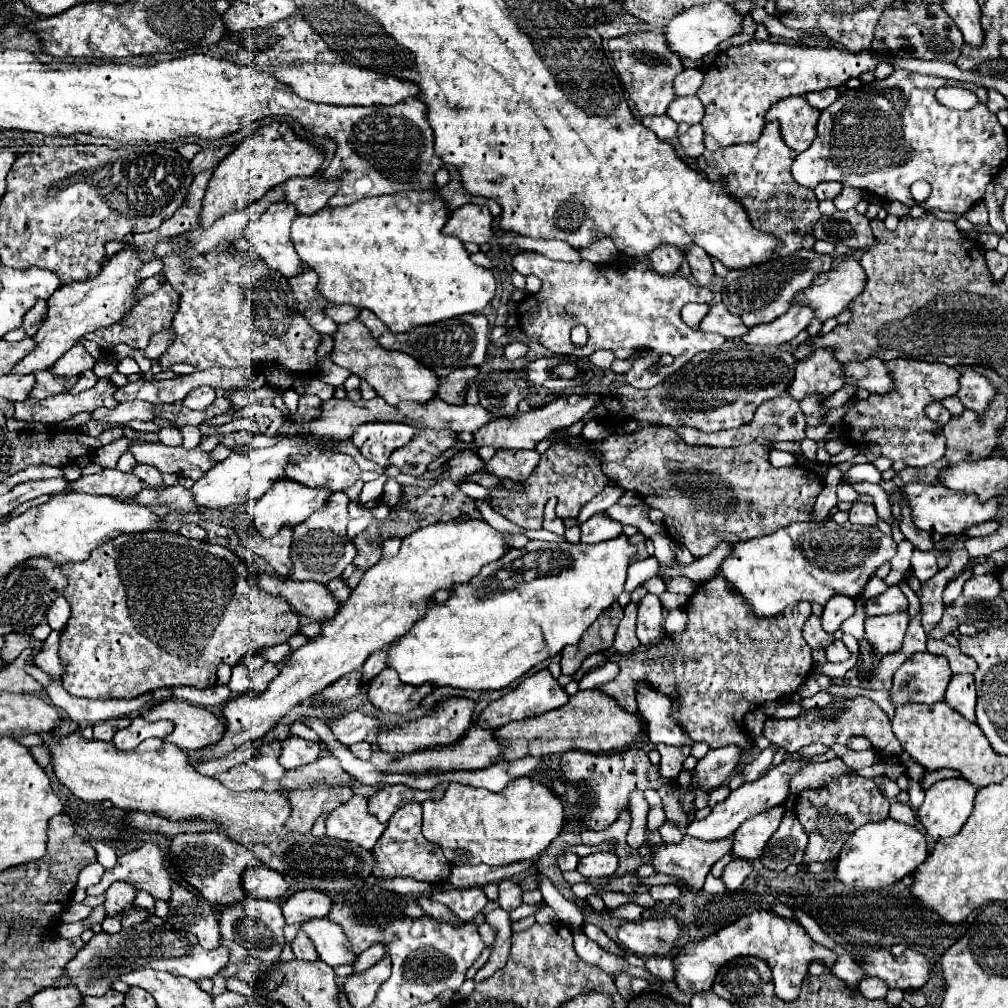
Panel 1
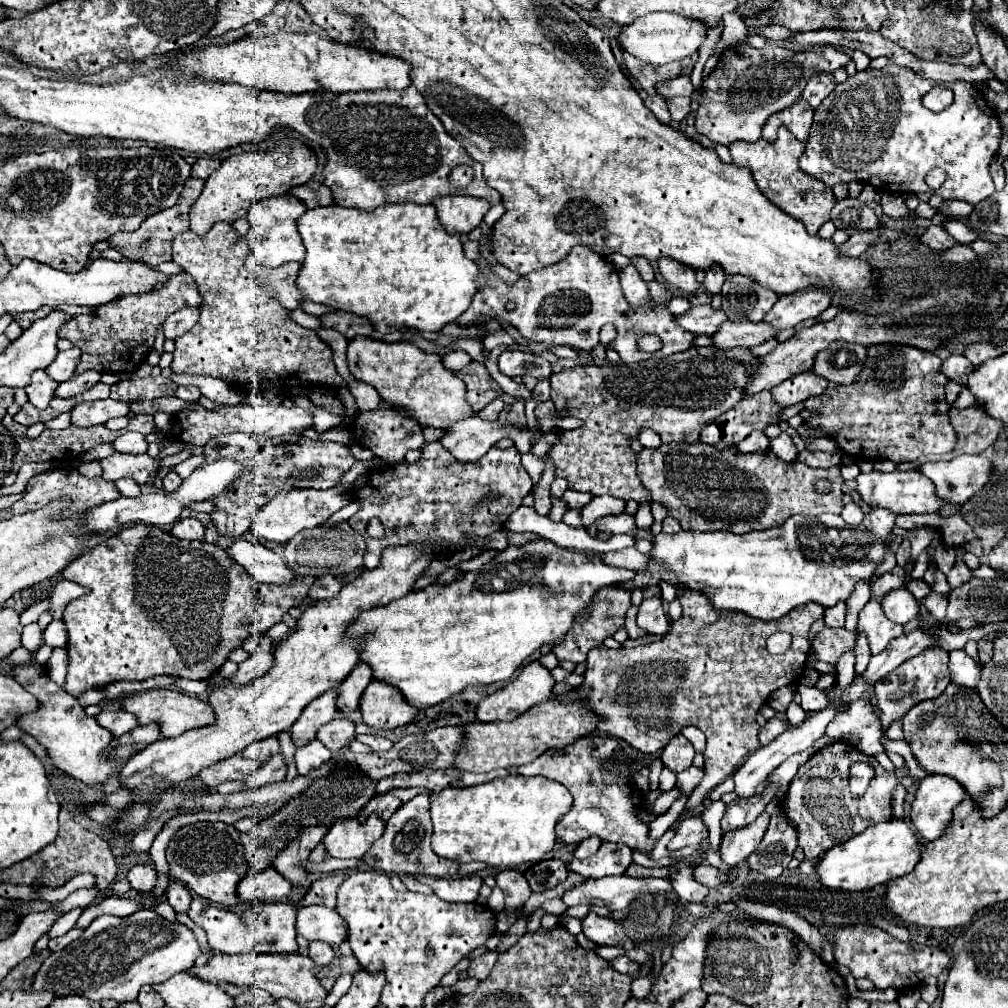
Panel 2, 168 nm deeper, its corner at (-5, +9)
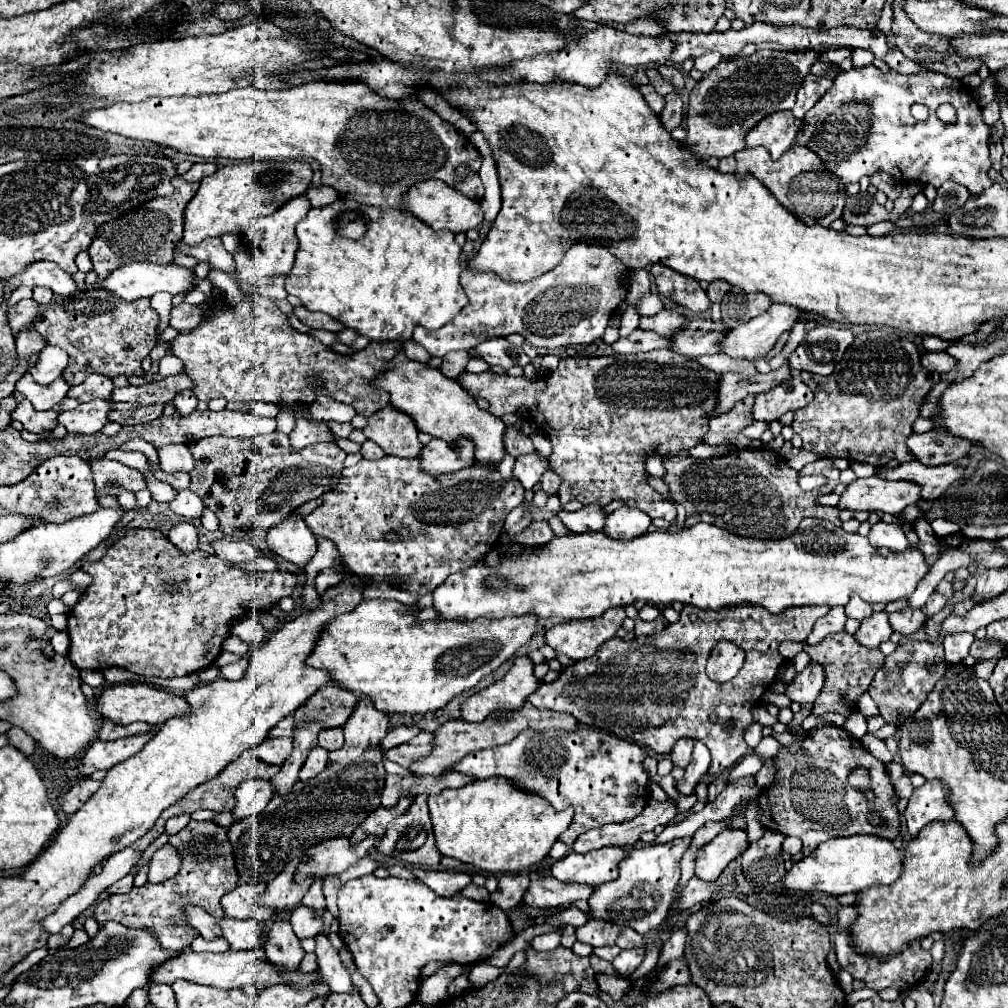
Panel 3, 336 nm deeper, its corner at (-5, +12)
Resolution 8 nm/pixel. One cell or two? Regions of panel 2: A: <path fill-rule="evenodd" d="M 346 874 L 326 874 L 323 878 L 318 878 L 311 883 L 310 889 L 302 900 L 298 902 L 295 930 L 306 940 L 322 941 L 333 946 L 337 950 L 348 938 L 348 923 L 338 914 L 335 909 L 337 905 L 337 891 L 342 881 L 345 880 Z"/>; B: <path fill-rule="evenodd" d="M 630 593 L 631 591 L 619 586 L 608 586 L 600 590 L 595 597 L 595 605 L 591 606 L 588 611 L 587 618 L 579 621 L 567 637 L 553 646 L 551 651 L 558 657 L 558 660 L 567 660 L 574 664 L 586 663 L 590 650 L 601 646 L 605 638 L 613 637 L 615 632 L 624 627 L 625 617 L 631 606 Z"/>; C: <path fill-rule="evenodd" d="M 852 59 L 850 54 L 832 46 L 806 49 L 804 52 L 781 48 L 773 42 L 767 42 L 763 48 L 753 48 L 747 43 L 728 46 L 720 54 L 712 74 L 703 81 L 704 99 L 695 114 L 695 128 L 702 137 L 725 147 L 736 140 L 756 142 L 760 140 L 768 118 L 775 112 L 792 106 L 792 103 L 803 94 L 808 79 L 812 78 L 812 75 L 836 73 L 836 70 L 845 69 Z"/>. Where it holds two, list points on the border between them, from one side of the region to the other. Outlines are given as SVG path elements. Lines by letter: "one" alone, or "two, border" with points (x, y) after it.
A: two, border (297, 909), (312, 904), (323, 904), (334, 909)
B: one
C: one

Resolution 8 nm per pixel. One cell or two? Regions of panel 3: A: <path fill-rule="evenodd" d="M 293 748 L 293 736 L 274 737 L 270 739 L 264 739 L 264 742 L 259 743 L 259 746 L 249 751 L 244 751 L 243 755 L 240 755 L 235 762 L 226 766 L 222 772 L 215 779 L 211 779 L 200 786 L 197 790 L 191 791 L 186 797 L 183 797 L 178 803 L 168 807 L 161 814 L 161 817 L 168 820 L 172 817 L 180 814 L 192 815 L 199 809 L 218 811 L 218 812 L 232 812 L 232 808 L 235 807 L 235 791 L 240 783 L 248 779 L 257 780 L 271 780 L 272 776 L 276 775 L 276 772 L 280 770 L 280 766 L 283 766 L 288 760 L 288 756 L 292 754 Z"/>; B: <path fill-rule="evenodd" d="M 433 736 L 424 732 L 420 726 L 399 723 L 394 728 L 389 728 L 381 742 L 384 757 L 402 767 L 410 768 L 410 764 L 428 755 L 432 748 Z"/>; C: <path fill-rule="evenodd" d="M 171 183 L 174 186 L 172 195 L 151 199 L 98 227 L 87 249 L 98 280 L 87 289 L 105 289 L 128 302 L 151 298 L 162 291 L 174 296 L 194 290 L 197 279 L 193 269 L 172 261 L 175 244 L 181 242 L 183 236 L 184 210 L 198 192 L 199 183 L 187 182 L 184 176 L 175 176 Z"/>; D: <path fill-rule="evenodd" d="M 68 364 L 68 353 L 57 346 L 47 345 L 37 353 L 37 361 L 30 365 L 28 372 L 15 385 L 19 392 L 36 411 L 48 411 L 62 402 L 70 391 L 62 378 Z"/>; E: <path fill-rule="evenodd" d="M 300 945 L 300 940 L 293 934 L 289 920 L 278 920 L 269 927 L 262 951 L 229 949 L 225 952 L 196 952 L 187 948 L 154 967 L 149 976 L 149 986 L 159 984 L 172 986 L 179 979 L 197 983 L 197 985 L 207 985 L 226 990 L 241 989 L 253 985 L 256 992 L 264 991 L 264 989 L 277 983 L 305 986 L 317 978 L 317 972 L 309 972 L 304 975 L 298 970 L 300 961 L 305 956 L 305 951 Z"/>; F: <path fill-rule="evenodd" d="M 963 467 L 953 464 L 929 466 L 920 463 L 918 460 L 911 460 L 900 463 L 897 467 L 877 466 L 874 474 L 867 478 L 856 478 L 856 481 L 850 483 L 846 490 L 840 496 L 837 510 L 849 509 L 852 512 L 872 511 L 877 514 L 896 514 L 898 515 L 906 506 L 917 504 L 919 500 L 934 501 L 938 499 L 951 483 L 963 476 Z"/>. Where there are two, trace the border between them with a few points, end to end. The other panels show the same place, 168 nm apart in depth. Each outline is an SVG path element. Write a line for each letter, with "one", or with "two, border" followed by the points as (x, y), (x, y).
A: two, border (253, 749), (252, 751), (258, 757), (270, 764), (279, 766)
B: two, border (421, 731), (406, 742), (385, 750)
C: two, border (172, 262), (134, 261), (126, 263), (122, 266), (117, 266), (102, 281), (97, 282)
D: two, border (28, 370), (32, 378), (39, 384), (48, 384), (55, 378), (61, 377)
E: two, border (262, 951), (261, 954), (284, 973), (297, 970)
F: two, border (873, 475), (914, 482), (919, 487), (921, 498)

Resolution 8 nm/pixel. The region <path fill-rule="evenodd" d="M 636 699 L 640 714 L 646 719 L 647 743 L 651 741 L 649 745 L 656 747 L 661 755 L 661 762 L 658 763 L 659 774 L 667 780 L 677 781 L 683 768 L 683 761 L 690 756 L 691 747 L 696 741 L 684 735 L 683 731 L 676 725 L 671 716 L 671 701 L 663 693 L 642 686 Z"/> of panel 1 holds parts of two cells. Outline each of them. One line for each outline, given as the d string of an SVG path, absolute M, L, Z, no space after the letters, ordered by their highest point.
M642 686L636 696L640 714L646 719L647 743L692 747L696 742L683 734L671 716L671 701L659 691Z
M657 744L655 747L661 755L661 762L658 763L659 774L667 780L677 781L683 761L690 756L691 747L673 747L665 744Z

